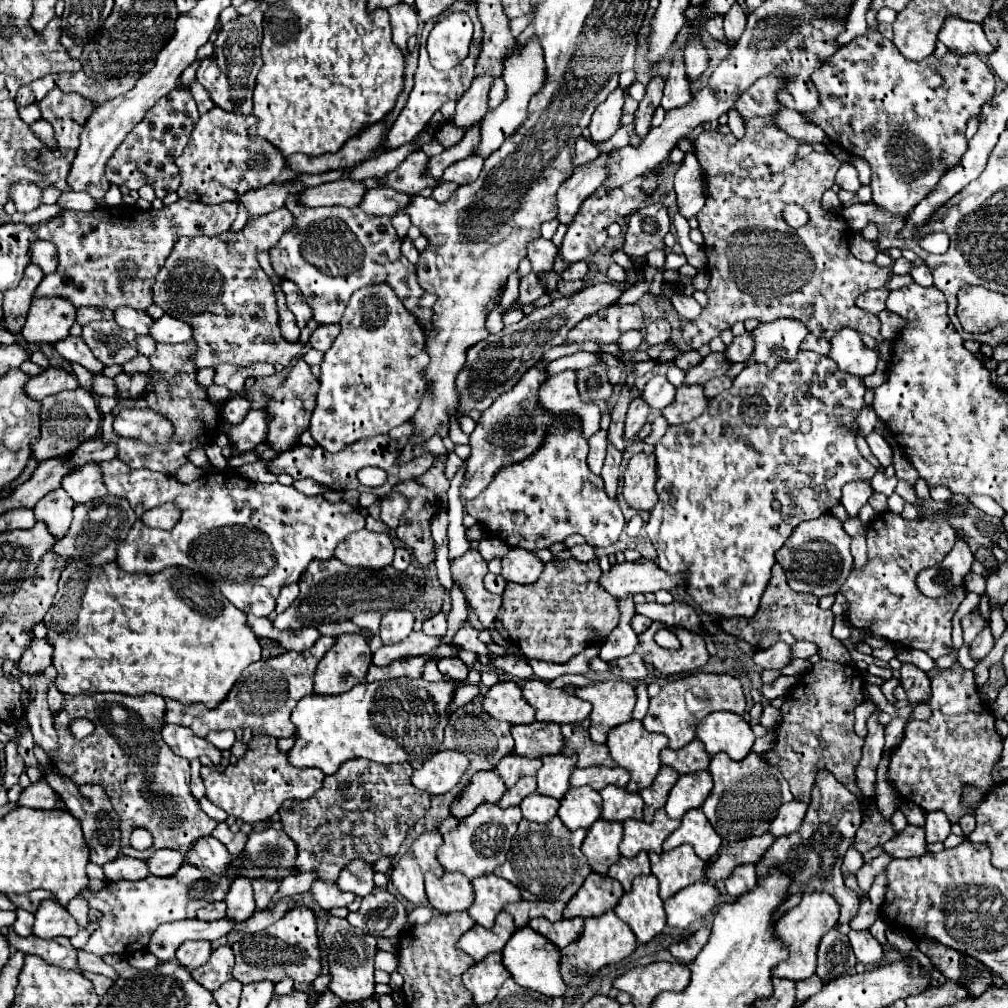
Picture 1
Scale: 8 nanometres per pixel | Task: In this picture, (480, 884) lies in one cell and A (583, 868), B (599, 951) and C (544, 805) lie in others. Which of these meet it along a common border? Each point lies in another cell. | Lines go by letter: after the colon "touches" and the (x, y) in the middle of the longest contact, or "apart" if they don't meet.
A: touches (510, 882)
B: apart
C: apart

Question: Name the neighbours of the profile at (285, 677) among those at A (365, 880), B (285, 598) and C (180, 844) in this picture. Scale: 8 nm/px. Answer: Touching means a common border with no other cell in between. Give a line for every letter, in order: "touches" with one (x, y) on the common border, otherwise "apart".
A: apart
B: apart
C: touches (164, 709)

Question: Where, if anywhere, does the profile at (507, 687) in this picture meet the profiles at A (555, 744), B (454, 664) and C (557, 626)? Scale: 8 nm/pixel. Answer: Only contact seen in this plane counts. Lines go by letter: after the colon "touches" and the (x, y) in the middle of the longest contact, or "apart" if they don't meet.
A: touches (523, 723)
B: apart
C: apart

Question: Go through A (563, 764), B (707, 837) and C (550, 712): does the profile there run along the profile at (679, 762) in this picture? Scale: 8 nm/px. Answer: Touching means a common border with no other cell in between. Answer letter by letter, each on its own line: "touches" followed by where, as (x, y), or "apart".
A: apart
B: apart
C: apart

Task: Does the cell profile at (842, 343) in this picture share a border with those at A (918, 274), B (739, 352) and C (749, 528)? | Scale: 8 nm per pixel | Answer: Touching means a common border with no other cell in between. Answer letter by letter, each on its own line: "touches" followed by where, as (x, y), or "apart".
A: apart
B: apart
C: touches (843, 369)

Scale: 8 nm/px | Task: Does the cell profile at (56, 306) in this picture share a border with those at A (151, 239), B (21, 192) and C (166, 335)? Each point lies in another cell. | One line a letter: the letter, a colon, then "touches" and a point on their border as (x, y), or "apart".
A: touches (58, 297)
B: apart
C: apart

